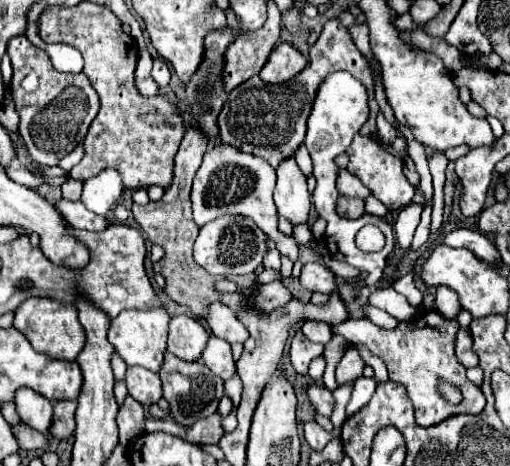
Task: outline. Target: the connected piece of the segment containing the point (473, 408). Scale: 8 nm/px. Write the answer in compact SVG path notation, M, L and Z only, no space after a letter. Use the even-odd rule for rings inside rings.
M426 311L418 321L404 321L398 323L396 329L380 329L378 325L374 325L368 319L348 319L340 325L334 327L334 331L342 337L346 337L348 341L352 341L354 345L364 343L372 353L376 353L388 367L388 375L392 381L398 381L406 387L412 403L414 403L414 411L416 411L416 423L422 427L440 423L452 415L460 415L460 413L480 413L484 409L484 395L480 391L478 385L474 385L472 381L468 381L466 377L466 367L458 361L456 353L454 353L454 337L458 331L458 321L456 319L446 319L436 311ZM434 381L450 381L450 385L454 385L458 391L462 391L462 401L460 403L450 403L448 399L442 397L442 393L438 391L438 385Z

